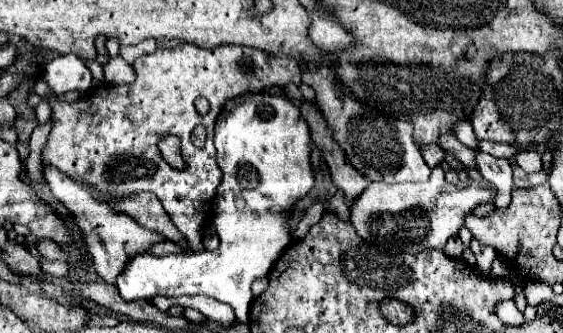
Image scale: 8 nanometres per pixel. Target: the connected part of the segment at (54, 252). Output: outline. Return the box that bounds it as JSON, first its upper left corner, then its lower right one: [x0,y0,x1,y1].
[35,239,67,261]

